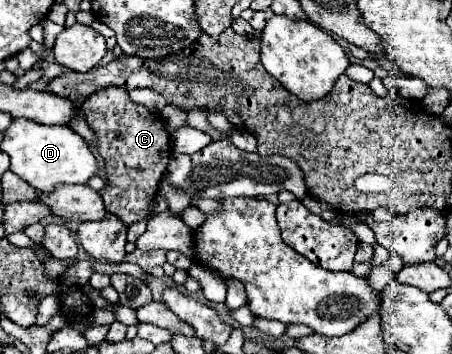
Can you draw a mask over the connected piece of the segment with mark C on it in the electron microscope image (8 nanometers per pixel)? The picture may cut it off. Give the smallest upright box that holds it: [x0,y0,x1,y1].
[82,87,172,225]

